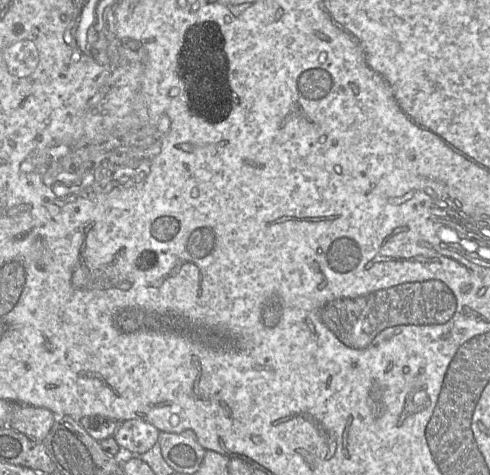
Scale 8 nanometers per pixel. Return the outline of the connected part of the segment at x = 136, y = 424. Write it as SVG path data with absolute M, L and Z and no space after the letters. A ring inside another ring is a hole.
M131 419L122 422L114 434L124 457L141 455L157 442L160 430L143 420Z

